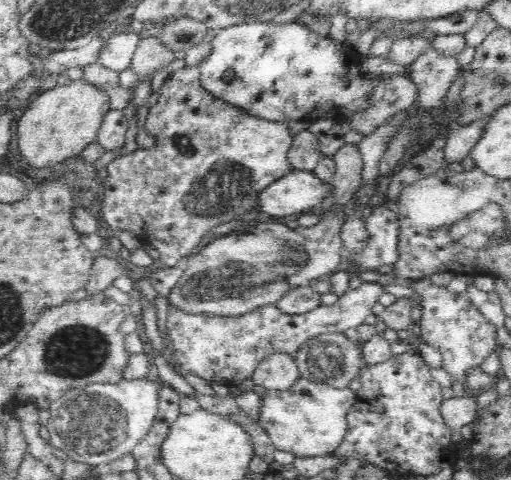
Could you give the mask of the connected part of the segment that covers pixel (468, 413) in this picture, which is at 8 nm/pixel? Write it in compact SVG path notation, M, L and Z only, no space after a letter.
M467 392L463 397L451 397L445 399L441 405L441 417L445 420L445 424L449 426L452 433L459 435L461 427L471 423L477 413L477 394L475 392Z

